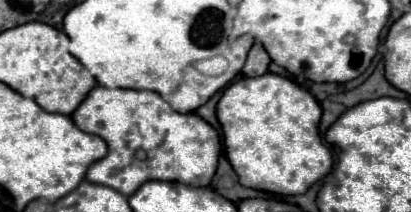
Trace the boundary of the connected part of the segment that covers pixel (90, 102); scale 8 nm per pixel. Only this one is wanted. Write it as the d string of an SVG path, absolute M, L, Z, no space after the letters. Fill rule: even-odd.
M95 87L71 115L83 131L107 141L109 153L87 169L87 181L133 195L145 181L177 181L191 187L207 187L215 175L222 151L219 133L195 113L177 113L153 91Z

